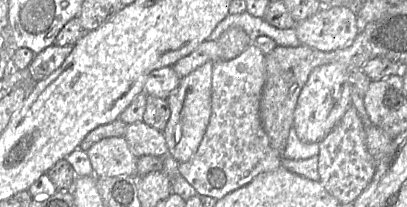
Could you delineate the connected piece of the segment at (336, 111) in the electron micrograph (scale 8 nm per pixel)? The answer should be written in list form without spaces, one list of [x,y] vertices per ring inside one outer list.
[[[342,64],[316,67],[301,90],[295,108],[293,128],[298,138],[304,143],[319,143],[332,131],[351,105],[349,69]]]

